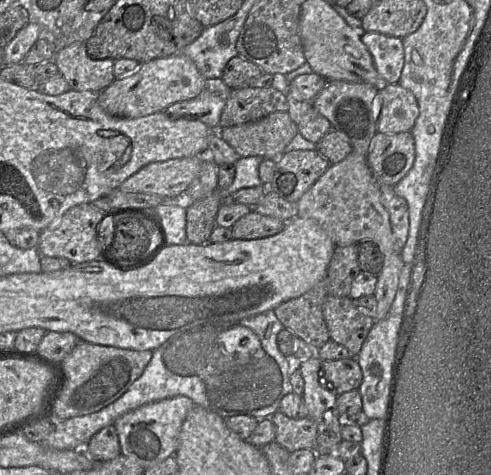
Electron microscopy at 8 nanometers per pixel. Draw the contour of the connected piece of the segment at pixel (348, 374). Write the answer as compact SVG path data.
M356 358L322 361L321 376L333 384L337 395L358 390L363 379Z

